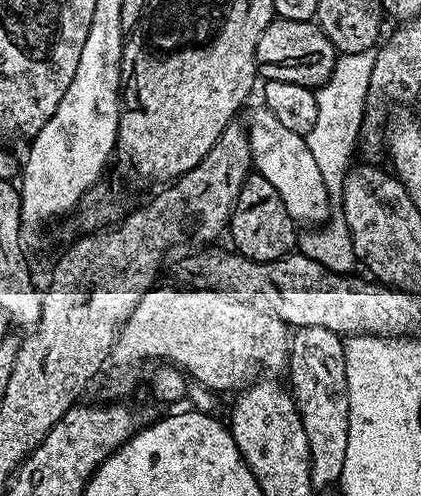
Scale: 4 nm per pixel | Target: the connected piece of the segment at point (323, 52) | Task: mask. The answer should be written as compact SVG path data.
M275 18L269 26L265 26L265 34L257 38L255 66L264 81L297 82L297 86L315 90L328 82L336 59L333 42L329 42L318 23L311 20Z

